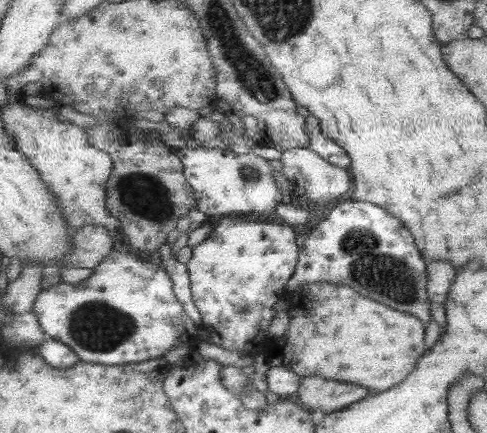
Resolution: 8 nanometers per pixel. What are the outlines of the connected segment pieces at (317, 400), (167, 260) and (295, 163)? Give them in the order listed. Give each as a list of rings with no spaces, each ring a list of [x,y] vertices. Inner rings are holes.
[[[305,376],[301,378],[301,388],[296,400],[317,415],[326,416],[347,406],[351,407],[351,404],[365,401],[368,397],[369,388],[358,384],[321,376]]]
[[[169,243],[163,244],[155,253],[155,259],[167,270],[167,274],[173,280],[173,292],[177,300],[183,304],[183,310],[187,316],[193,320],[193,324],[202,323],[202,315],[198,312],[196,305],[192,300],[192,291],[190,283],[190,274],[188,266],[179,262],[177,258],[172,258],[170,253],[171,246]]]
[[[292,148],[282,153],[280,157],[284,176],[295,186],[297,193],[302,195],[312,206],[327,204],[351,190],[351,176],[347,169],[339,168],[319,156],[315,150],[307,148]]]

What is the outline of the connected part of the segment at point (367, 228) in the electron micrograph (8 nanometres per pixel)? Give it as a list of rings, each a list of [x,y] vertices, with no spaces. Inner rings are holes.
[[[346,200],[339,203],[308,232],[300,249],[299,265],[287,285],[287,291],[296,292],[303,286],[317,282],[357,288],[357,292],[361,292],[363,296],[369,296],[401,312],[415,314],[426,326],[434,320],[432,301],[428,296],[428,262],[422,256],[414,234],[401,219],[373,202]]]

